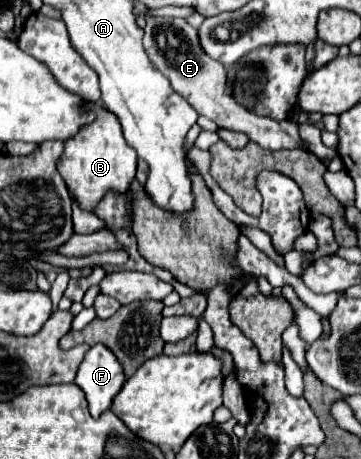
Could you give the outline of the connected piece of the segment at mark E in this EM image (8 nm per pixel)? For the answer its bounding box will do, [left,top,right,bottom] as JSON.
[144,16,308,150]

